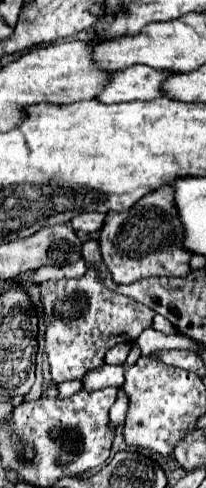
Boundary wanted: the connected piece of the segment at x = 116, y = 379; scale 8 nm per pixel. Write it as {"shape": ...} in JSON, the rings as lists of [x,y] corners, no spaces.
{"shape":[[[102,365],[90,371],[84,381],[84,391],[96,391],[104,387],[122,387],[124,365]]]}

